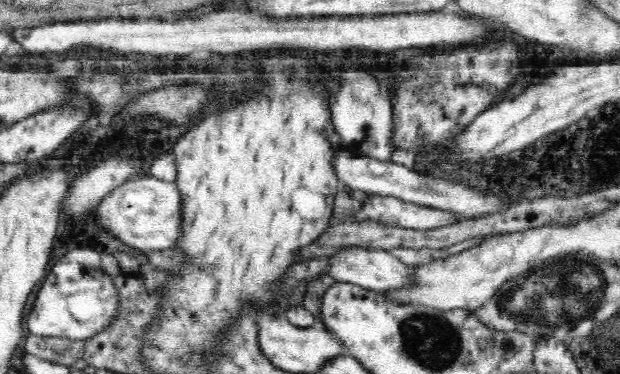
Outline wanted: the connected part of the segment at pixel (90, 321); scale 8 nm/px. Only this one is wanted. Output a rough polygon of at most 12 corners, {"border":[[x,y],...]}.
{"border":[[95,249],[55,260],[29,334],[85,341],[119,295]]}

